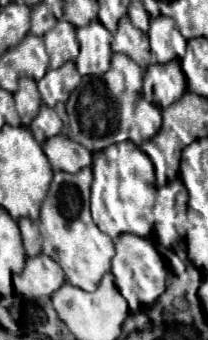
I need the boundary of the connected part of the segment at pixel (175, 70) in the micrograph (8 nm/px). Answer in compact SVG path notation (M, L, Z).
M174 60L164 65L150 65L143 79L142 96L147 101L168 107L186 93L186 77L182 73L180 61Z

